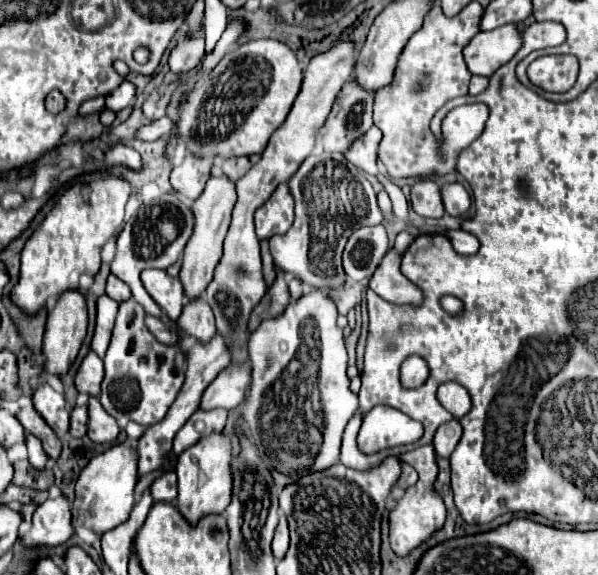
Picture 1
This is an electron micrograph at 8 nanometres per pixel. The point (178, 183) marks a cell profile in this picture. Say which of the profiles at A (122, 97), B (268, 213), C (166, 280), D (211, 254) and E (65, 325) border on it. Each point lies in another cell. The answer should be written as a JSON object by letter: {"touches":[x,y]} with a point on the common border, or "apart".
{"A":"apart","B":"apart","C":"apart","D":{"touches":[203,190]},"E":"apart"}

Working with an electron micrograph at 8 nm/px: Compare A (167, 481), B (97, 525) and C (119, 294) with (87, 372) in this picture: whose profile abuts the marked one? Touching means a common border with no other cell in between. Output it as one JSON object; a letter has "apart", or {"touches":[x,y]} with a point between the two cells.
{"A":"apart","B":"apart","C":"apart"}

